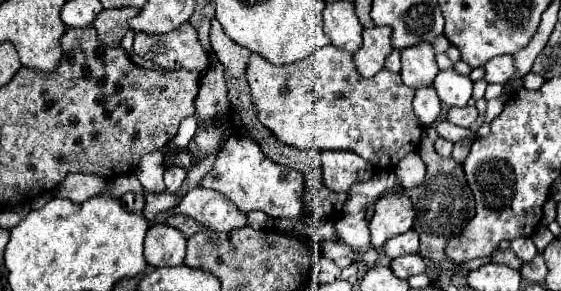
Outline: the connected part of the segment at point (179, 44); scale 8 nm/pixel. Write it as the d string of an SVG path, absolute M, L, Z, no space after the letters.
M190 22L166 34L138 32L134 38L134 54L172 70L186 68L204 72L208 66L206 50Z

